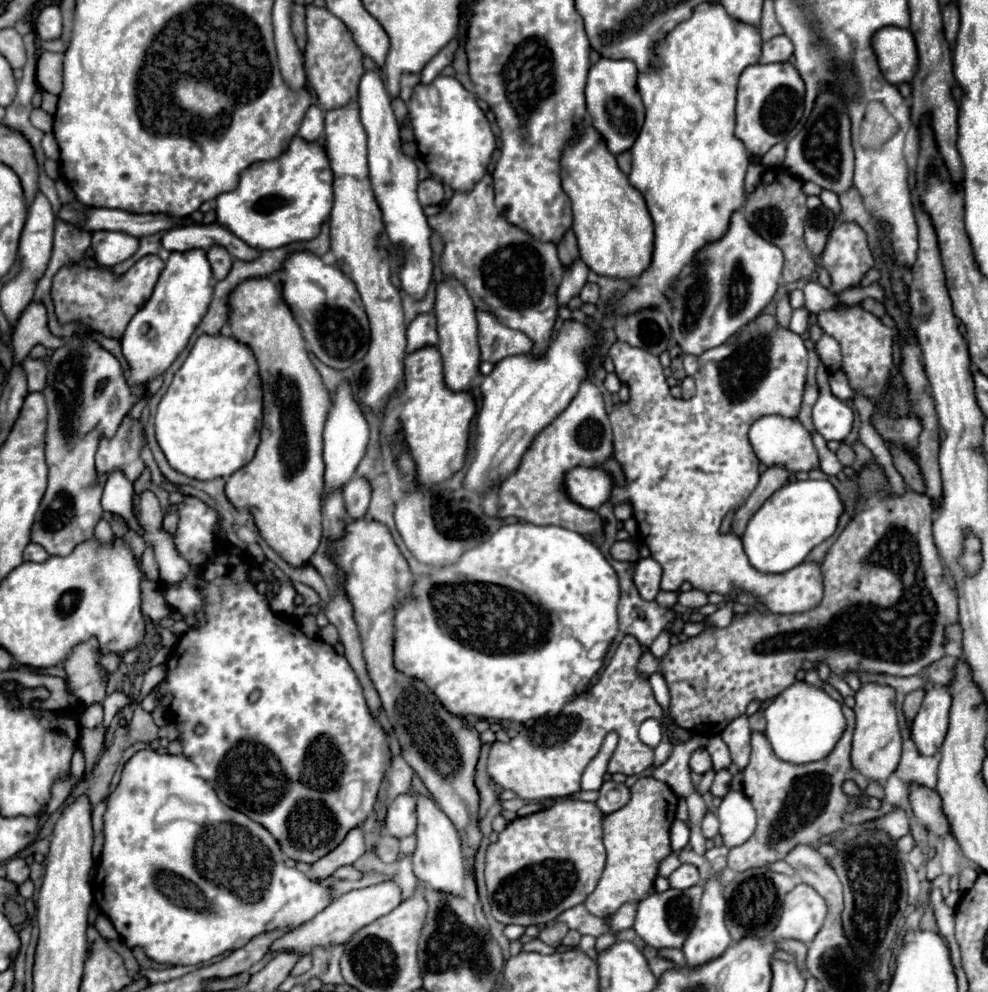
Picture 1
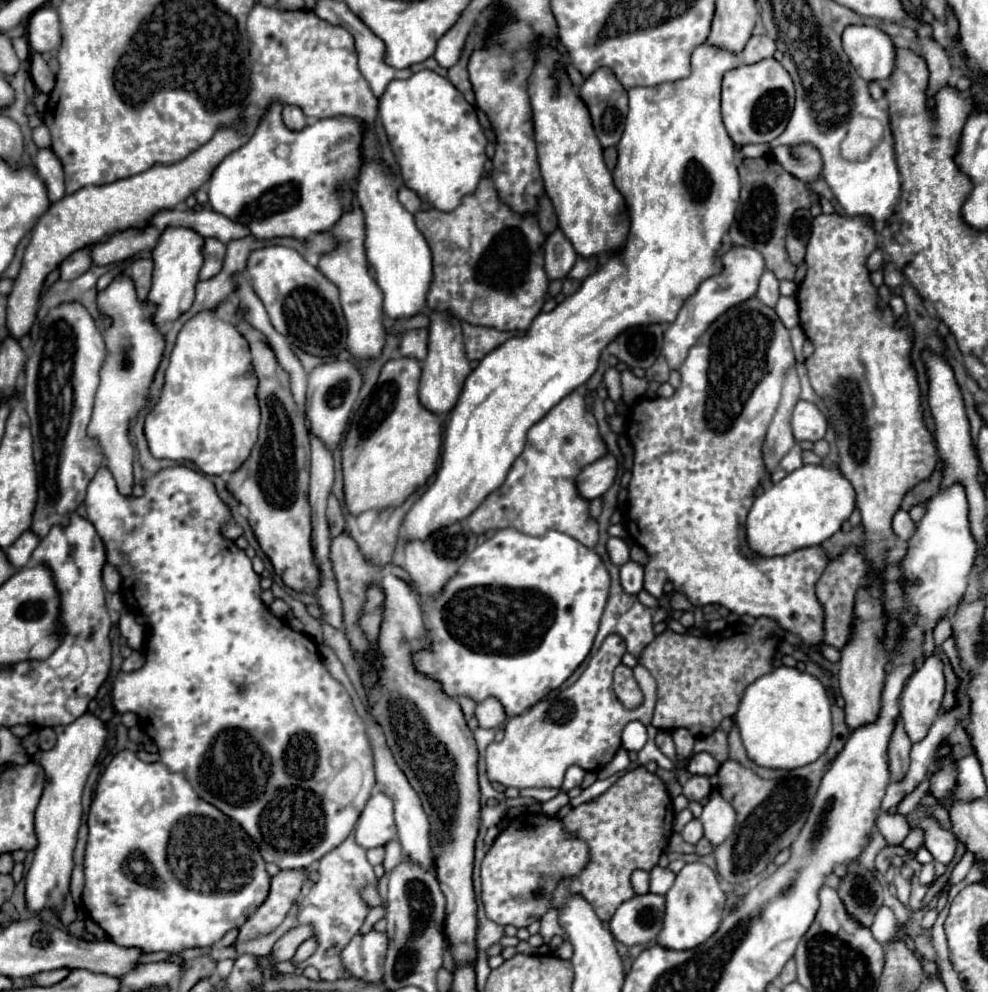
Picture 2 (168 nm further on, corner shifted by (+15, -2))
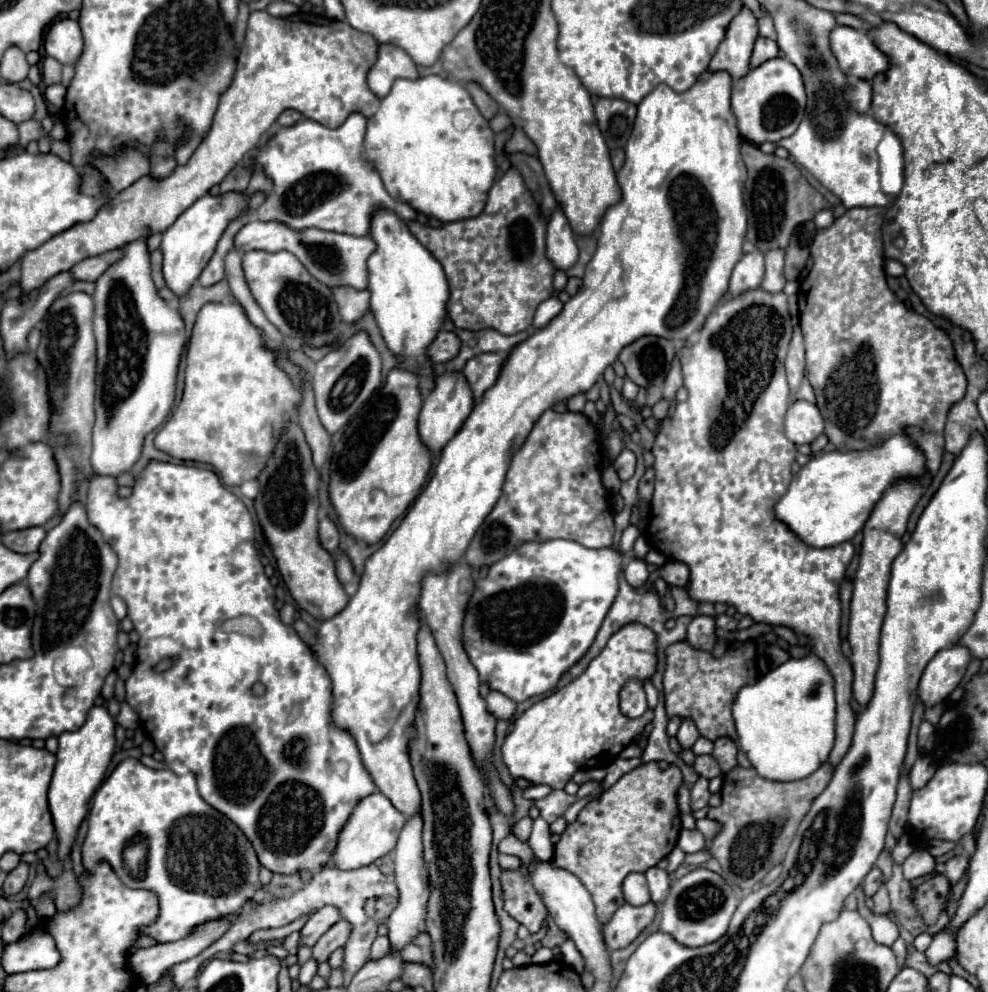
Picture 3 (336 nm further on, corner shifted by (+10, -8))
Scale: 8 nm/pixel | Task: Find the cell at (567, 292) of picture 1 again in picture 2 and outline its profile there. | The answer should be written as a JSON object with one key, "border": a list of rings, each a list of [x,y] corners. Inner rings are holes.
{"border":[[[555,230],[545,240],[545,272],[549,280],[563,280],[573,268],[577,254],[573,244],[563,236],[561,230]]]}

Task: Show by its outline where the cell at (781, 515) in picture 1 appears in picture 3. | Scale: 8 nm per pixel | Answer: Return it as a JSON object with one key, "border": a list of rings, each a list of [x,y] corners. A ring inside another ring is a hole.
{"border":[[[894,434],[866,450],[846,450],[846,452],[832,450],[832,452],[822,452],[822,454],[812,456],[810,462],[804,464],[800,472],[792,478],[788,492],[778,500],[774,510],[776,510],[778,520],[788,524],[788,528],[802,542],[814,548],[830,548],[830,546],[852,540],[856,532],[864,528],[876,502],[882,498],[884,490],[890,488],[896,480],[902,480],[902,478],[920,480],[924,476],[928,476],[924,452],[918,448],[918,444],[914,444],[914,440],[910,440],[908,434]]]}

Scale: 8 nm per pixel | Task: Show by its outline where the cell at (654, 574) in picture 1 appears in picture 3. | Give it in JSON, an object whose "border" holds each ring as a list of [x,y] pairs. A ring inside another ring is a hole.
{"border":[[[632,558],[628,562],[628,566],[624,568],[624,578],[630,586],[634,588],[640,588],[644,586],[644,582],[648,580],[648,570],[646,570],[646,562],[644,560],[638,560],[638,558]]]}

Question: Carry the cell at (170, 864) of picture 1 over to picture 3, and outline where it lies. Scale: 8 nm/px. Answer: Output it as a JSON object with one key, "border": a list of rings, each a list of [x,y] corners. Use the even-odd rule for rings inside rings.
{"border":[[[136,758],[122,760],[96,790],[88,812],[88,836],[82,846],[82,858],[86,872],[92,872],[100,860],[108,860],[126,886],[146,888],[158,894],[160,916],[152,926],[142,928],[142,934],[152,936],[156,942],[176,942],[206,920],[232,912],[238,914],[244,902],[260,888],[260,862],[252,844],[234,822],[202,800],[196,788],[196,776],[192,772],[178,776],[170,770],[154,770]]]}

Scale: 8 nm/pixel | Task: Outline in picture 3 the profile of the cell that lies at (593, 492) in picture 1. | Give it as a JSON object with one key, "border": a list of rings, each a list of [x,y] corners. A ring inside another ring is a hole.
{"border":[[[624,448],[624,450],[620,452],[620,456],[618,456],[618,460],[614,462],[614,468],[618,470],[620,480],[632,478],[632,474],[634,474],[634,470],[636,470],[636,456],[634,456],[634,452],[628,450],[628,448]]]}

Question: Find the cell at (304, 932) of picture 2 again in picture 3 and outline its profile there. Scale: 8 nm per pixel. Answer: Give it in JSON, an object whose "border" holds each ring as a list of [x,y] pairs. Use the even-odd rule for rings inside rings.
{"border":[[[326,906],[326,908],[320,908],[316,910],[310,920],[306,922],[306,926],[302,928],[302,938],[300,938],[300,944],[306,944],[306,946],[314,946],[318,942],[318,938],[332,926],[340,920],[340,912],[338,908],[334,906]]]}

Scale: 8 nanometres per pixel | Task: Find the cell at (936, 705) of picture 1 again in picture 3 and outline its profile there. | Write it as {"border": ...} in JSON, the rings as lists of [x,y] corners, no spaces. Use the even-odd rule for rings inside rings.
{"border":[[[956,644],[952,648],[940,650],[930,664],[926,666],[918,696],[926,706],[934,706],[950,696],[950,692],[960,684],[960,680],[966,674],[970,662],[970,650],[962,644]]]}

